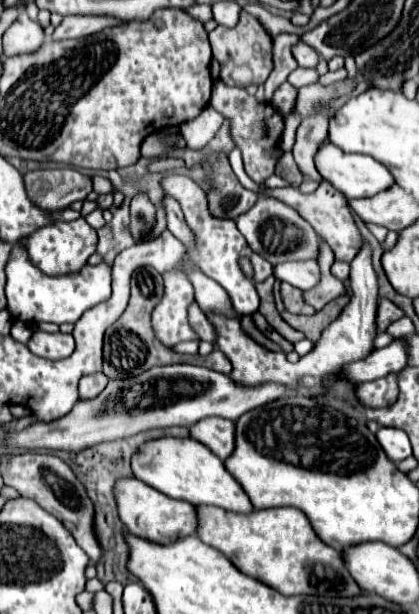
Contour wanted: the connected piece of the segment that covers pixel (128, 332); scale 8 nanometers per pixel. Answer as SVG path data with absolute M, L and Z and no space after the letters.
M137 268L133 272L131 278L131 300L127 310L121 314L121 318L107 328L105 334L105 348L103 348L103 374L107 378L131 378L131 376L139 376L143 372L147 372L151 366L167 366L167 364L193 364L193 366L205 366L209 370L215 372L223 372L229 374L232 370L231 362L219 350L215 348L209 356L183 356L183 354L175 354L171 348L163 346L153 330L151 330L151 310L155 308L155 304L159 302L159 298L163 296L163 280L161 274L155 268Z

